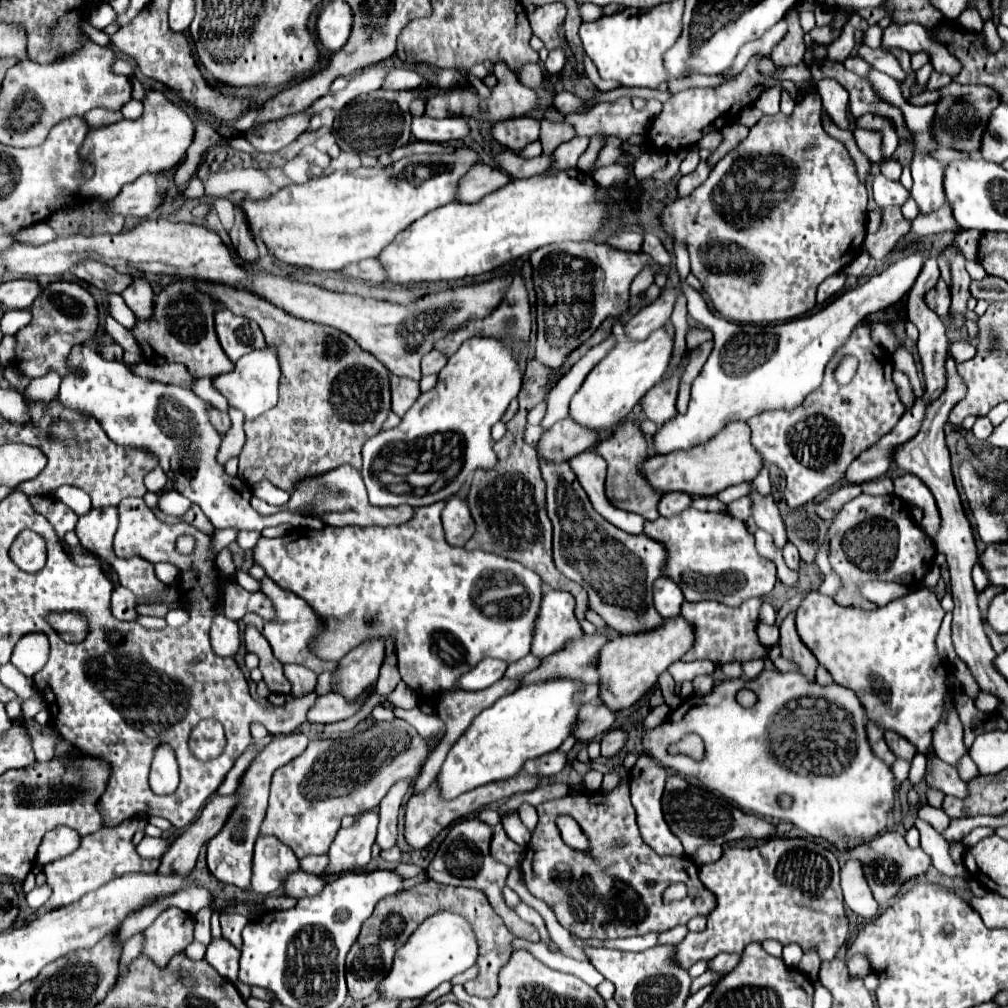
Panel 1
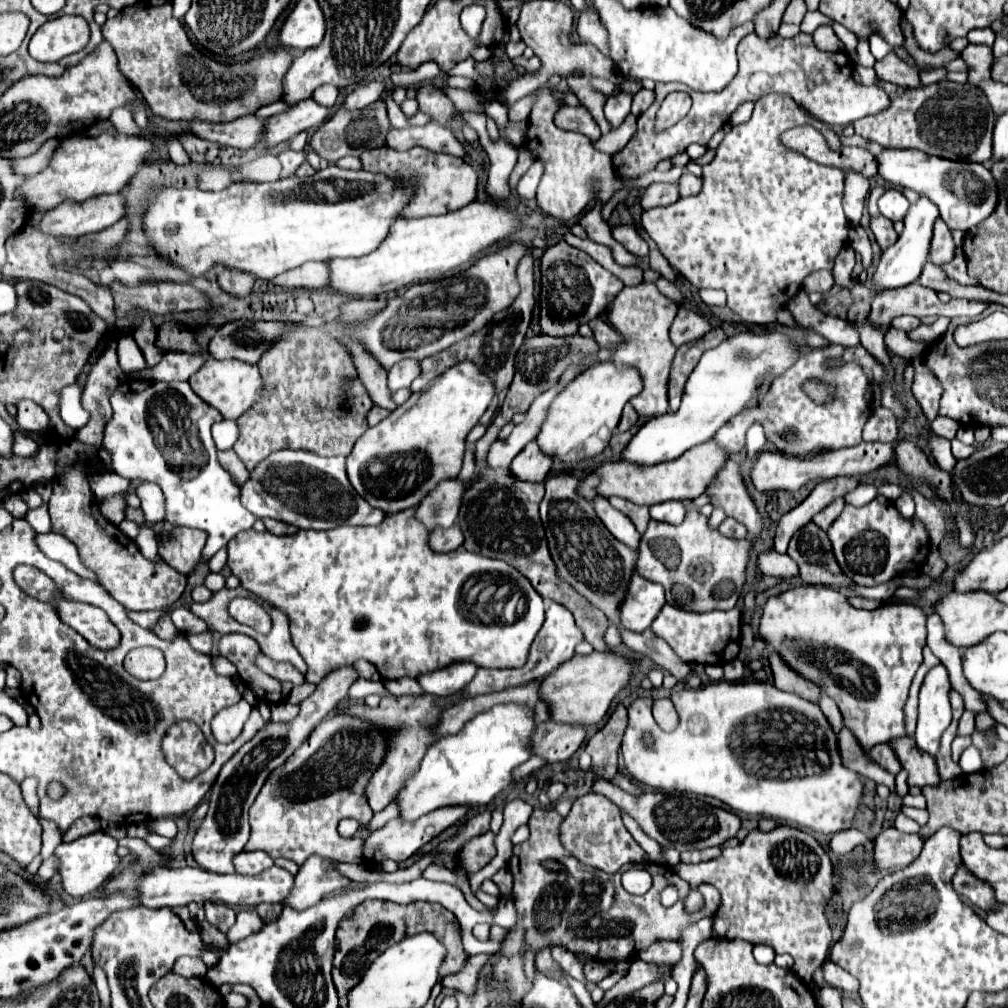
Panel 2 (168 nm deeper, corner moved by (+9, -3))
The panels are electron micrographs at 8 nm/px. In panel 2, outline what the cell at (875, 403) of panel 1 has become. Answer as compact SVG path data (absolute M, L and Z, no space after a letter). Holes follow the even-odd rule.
M828 344L824 348L812 348L796 368L780 376L780 380L774 380L770 390L758 400L754 408L744 410L740 416L734 416L720 432L716 432L716 440L722 448L728 448L732 454L738 454L746 448L746 432L754 422L760 422L766 440L774 446L776 452L792 458L808 458L820 452L836 450L842 446L856 446L862 442L862 428L868 422L872 408L866 400L866 392L870 388L870 378L866 376L864 368L852 360L842 366L840 372L828 372L824 368L824 360L828 356L842 356L844 354L842 344ZM816 380L822 384L832 384L836 390L832 394L830 402L816 404L804 390L804 382Z

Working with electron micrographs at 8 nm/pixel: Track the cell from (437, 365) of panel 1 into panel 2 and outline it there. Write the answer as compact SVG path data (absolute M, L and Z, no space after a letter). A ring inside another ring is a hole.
M402 360L400 364L394 364L388 370L388 386L392 388L392 392L396 392L398 388L410 386L414 378L420 376L420 362L418 360Z

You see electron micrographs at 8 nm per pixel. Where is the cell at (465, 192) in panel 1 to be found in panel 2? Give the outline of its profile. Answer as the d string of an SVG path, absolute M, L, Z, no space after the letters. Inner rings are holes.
M376 148L368 150L360 156L362 168L370 172L384 172L386 176L396 180L396 172L402 180L416 178L420 182L418 192L412 200L412 204L402 212L402 216L432 216L432 214L444 214L458 208L464 208L466 204L476 200L478 194L478 174L476 170L466 164L462 158L448 156L448 154L436 154L428 152L424 148L410 148L404 152L398 152L394 148Z

